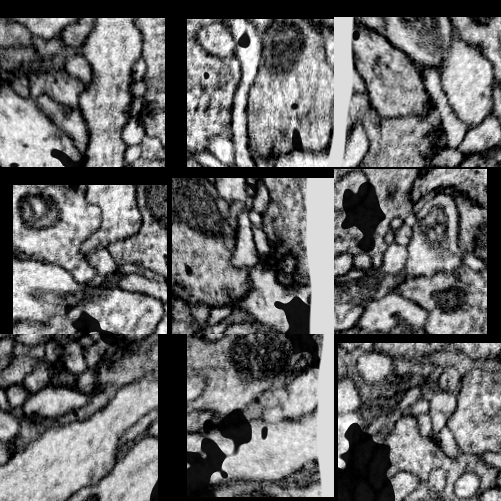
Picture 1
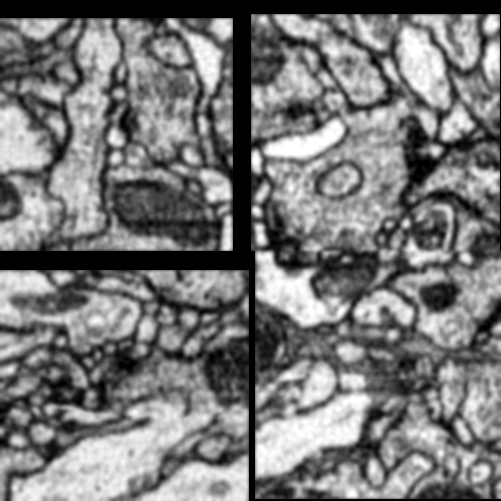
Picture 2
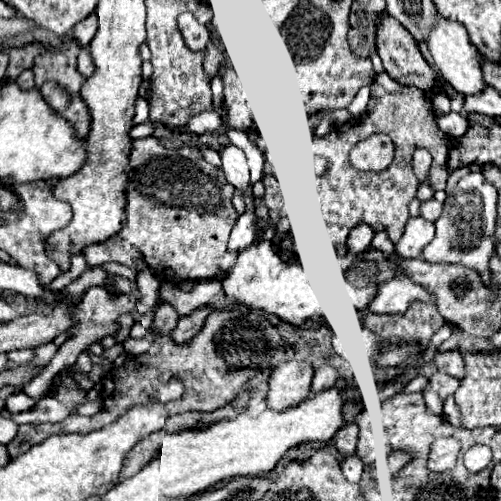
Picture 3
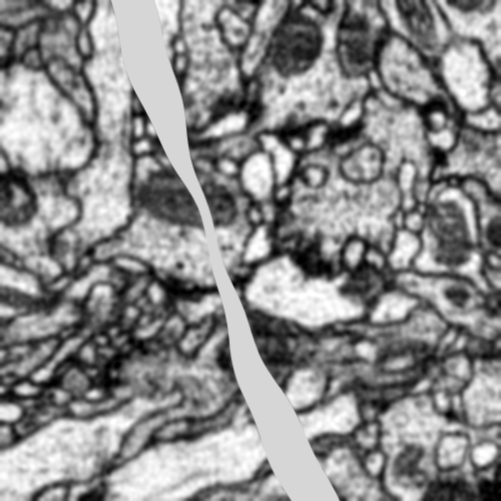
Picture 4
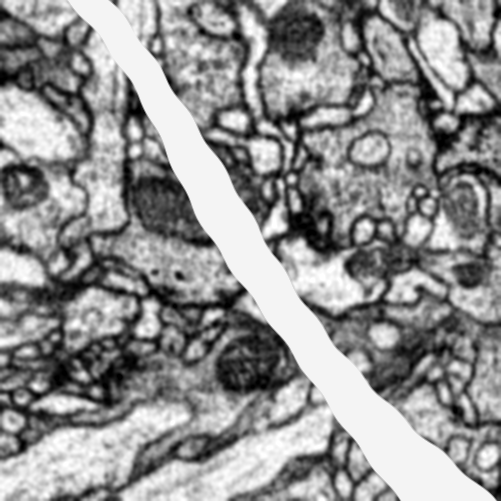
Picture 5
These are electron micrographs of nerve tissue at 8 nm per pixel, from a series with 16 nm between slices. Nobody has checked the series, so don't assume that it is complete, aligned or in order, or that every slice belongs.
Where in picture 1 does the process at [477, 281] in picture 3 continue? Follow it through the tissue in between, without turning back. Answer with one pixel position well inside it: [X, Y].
[464, 309]

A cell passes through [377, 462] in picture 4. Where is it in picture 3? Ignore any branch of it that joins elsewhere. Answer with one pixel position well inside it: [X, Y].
[353, 468]

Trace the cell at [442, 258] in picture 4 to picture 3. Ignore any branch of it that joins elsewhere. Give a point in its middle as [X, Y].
[466, 232]

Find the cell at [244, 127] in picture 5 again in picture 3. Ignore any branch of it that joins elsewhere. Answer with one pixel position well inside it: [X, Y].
[207, 122]

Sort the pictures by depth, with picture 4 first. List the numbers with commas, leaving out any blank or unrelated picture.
4, 3, 5, 1, 2

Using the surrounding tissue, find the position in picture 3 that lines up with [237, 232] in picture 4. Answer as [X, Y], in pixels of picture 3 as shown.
[224, 221]

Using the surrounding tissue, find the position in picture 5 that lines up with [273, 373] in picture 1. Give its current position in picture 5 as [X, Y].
[260, 384]

